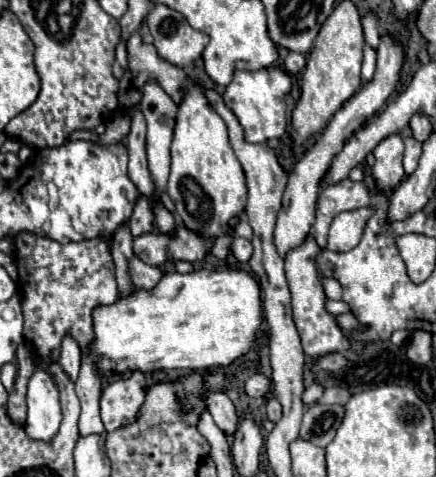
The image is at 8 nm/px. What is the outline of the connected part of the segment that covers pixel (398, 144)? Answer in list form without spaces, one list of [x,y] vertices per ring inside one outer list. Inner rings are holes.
[[[398,134],[388,136],[374,148],[376,162],[372,166],[372,178],[376,182],[376,190],[384,194],[392,194],[394,188],[404,180],[402,156],[404,156],[404,142]]]

